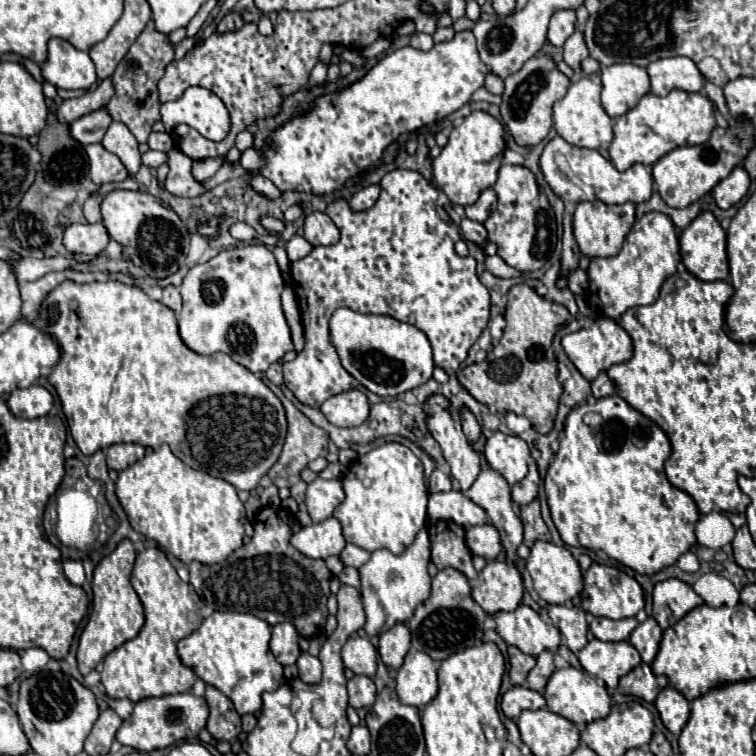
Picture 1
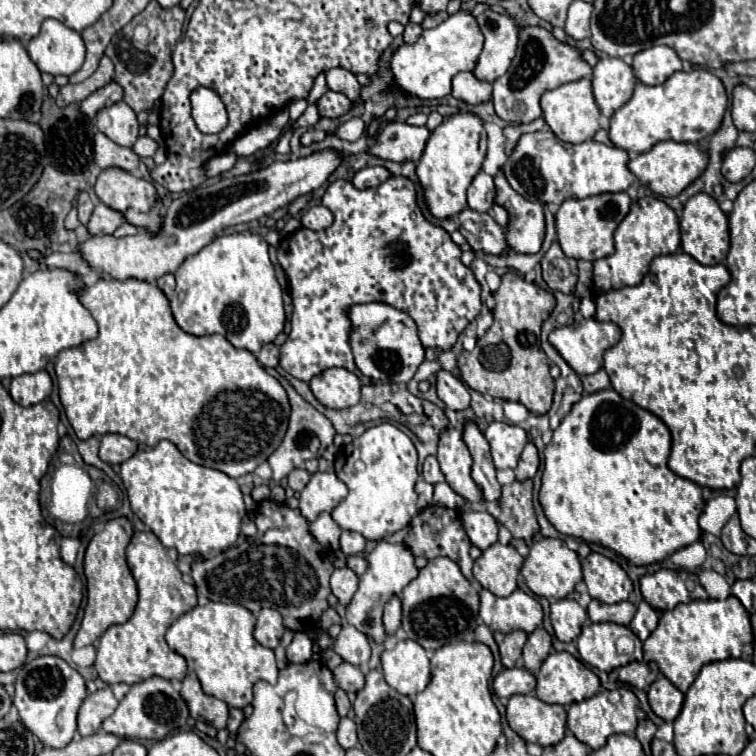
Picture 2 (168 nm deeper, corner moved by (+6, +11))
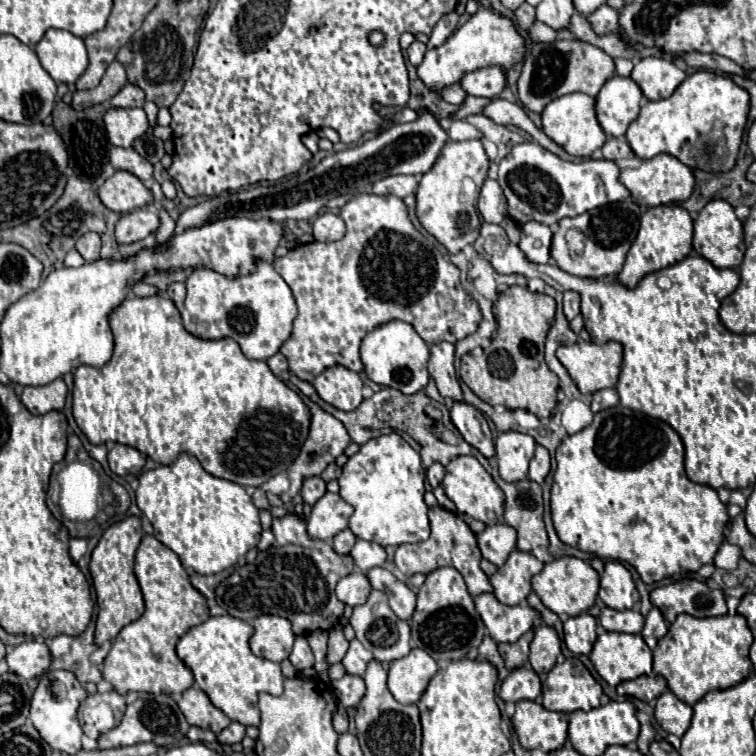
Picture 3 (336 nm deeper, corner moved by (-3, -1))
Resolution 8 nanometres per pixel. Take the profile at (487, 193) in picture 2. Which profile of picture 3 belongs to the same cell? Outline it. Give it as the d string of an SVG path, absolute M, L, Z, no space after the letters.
M486 178L482 192L480 192L480 200L478 200L478 210L484 222L494 222L500 224L506 216L506 200L504 200L504 192L500 188L500 184L496 180Z

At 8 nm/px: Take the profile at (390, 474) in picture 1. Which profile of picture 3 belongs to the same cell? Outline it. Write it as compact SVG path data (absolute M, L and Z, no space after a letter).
M390 432L360 446L342 468L340 496L354 506L350 530L356 538L376 542L380 546L400 546L422 542L430 536L428 506L424 502L424 468L420 454L398 434Z

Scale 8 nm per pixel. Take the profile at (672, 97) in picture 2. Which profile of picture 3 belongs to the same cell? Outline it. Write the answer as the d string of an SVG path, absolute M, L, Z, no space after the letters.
M694 72L688 76L676 92L666 100L648 100L642 104L638 118L628 126L626 140L634 154L642 160L654 158L662 152L676 156L690 168L696 168L694 148L702 134L710 134L714 128L722 130L726 144L742 142L742 132L748 122L748 92L736 86L730 78L716 72Z

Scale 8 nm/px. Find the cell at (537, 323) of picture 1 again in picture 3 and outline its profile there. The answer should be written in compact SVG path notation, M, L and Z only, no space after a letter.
M510 286L498 296L496 308L496 338L480 358L474 358L472 354L462 358L460 376L478 398L492 406L504 406L508 410L524 408L538 418L548 418L558 404L558 376L544 362L544 342L554 324L556 302L546 294L536 294L522 286Z

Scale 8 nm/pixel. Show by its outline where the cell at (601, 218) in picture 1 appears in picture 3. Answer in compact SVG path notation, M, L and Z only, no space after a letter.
M632 198L594 208L574 218L564 218L560 220L560 230L552 236L552 256L564 272L580 278L616 276L624 266L626 252L636 238L638 226L640 208Z

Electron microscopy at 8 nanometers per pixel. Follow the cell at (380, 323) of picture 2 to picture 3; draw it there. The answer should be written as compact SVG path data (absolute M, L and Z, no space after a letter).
M392 320L382 326L376 326L372 332L364 336L360 344L360 356L364 362L364 372L372 382L400 390L402 394L416 394L424 390L430 380L426 370L430 348L408 322Z

